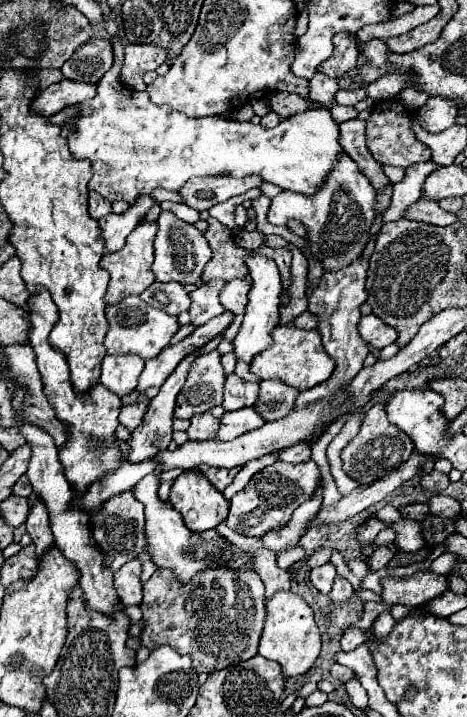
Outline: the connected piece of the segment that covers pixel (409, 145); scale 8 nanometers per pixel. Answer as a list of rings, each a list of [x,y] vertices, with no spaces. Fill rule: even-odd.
[[[397,99],[383,101],[377,109],[373,109],[373,115],[367,119],[367,145],[369,153],[379,165],[393,165],[393,167],[411,167],[421,161],[429,161],[429,149],[417,141],[415,133],[411,131],[411,117],[407,115],[405,107]]]

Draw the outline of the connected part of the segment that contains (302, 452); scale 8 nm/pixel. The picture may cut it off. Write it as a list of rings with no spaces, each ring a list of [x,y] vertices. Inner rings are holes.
[[[295,445],[293,449],[283,449],[279,455],[281,455],[281,461],[287,461],[287,463],[303,463],[311,459],[311,449],[309,445]]]

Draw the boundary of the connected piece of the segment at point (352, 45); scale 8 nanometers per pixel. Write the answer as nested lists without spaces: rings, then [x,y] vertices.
[[[337,33],[333,41],[335,41],[335,51],[327,61],[319,65],[319,71],[325,73],[327,77],[341,77],[341,73],[347,73],[357,65],[359,43],[351,33]]]

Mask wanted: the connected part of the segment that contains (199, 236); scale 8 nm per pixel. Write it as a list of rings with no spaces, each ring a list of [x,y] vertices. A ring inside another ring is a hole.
[[[161,211],[157,219],[157,237],[155,237],[155,263],[153,263],[153,273],[157,275],[157,281],[177,281],[177,283],[201,283],[201,273],[203,267],[207,265],[211,257],[211,249],[207,245],[207,239],[203,233],[185,221],[181,221],[175,213],[171,211]]]

